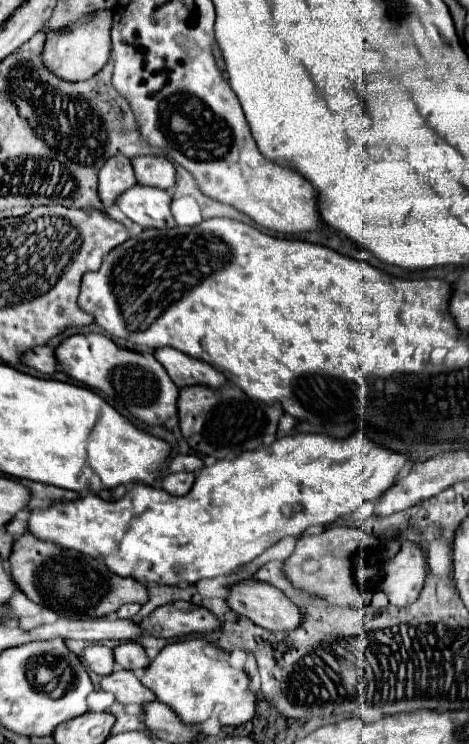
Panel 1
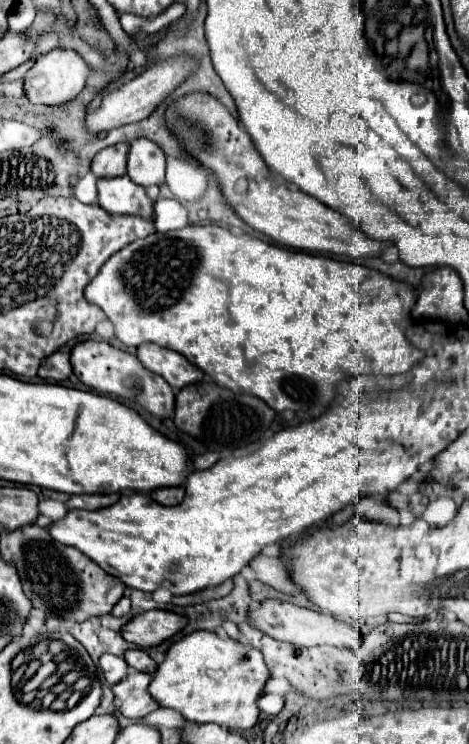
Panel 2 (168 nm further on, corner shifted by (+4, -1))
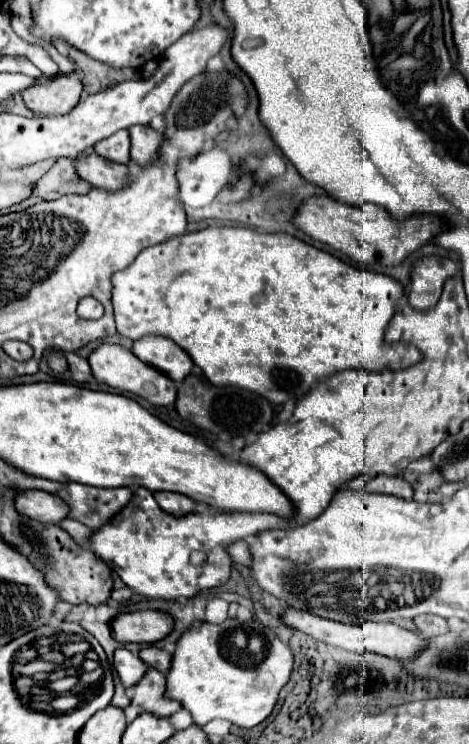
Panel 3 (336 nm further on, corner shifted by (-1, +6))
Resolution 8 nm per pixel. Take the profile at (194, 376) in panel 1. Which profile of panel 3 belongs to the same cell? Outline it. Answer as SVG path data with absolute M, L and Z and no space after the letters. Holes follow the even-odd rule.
M143 336L133 344L131 350L141 358L141 362L159 368L177 384L183 382L183 378L187 378L193 368L189 354L165 336Z

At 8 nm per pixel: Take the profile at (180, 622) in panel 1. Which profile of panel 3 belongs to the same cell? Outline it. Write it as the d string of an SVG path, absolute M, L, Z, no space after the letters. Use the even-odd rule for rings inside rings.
M137 610L137 612L123 612L111 622L113 638L121 644L127 642L141 642L153 644L163 640L175 626L171 614L159 610Z

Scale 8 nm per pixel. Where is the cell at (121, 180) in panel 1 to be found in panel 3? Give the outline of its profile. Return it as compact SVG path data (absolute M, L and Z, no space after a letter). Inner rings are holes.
M119 130L113 136L99 140L95 146L95 152L111 162L119 162L119 164L127 164L129 158L129 150L131 150L131 140L129 140L129 132L127 130Z

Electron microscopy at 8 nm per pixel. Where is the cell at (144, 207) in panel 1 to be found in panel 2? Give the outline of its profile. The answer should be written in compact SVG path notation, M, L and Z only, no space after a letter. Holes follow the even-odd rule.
M128 175L98 179L98 203L108 213L116 215L144 215L152 217L154 201L146 189L136 185Z

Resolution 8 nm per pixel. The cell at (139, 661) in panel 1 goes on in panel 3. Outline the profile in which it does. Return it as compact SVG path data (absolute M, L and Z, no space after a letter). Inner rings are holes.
M155 646L143 648L143 650L139 652L139 658L141 658L147 666L151 666L151 668L163 672L163 674L165 674L165 672L169 670L169 666L171 666L171 654L167 654L167 652L161 650L161 648L155 648Z

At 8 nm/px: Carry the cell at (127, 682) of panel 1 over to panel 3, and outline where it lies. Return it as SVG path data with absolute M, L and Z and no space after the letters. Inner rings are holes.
M147 670L145 676L131 690L133 690L131 704L139 706L143 712L151 712L155 716L167 718L181 708L179 702L169 700L169 698L163 696L163 692L165 692L165 674L157 672L157 670Z

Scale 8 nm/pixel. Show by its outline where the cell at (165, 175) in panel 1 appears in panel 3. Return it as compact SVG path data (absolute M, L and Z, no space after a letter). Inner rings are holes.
M131 126L131 160L139 166L149 166L157 160L165 136L151 126Z

